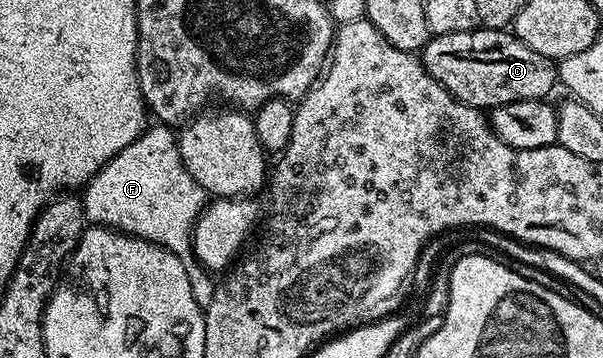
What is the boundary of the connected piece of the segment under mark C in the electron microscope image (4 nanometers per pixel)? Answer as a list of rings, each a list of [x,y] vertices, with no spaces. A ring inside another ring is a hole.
[[[474,29],[464,33],[435,35],[420,52],[426,72],[448,93],[469,107],[493,109],[525,99],[546,99],[559,82],[555,60],[528,49],[524,41],[506,29]]]

